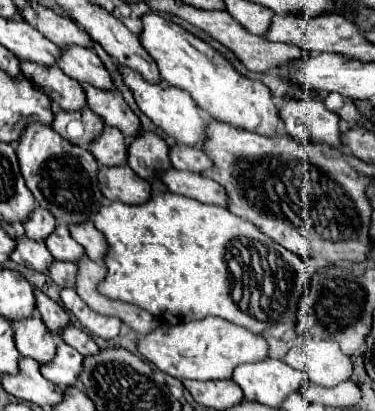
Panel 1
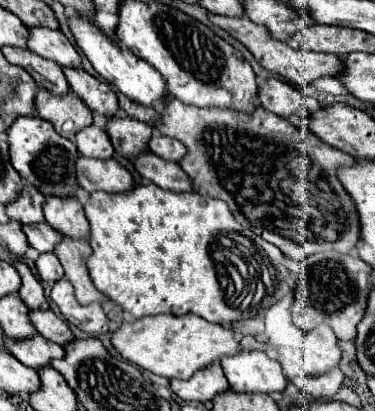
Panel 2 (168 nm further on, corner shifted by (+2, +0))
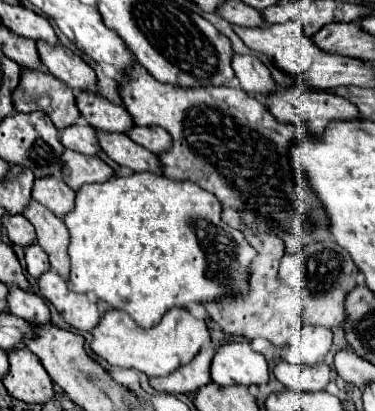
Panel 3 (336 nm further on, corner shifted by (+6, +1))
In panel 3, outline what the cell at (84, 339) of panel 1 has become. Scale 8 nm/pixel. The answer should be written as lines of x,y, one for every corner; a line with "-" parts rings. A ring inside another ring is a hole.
10,287
8,305
10,305
10,313
14,313
16,317
22,317
24,321
32,325
50,323
50,309
44,303
44,299
36,293
22,291
18,287

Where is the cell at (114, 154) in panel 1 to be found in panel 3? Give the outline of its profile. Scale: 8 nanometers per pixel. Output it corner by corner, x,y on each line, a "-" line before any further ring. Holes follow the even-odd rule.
76,123
72,127
66,127
60,135
60,141
66,149
78,151
82,155
98,155
100,153
96,129
88,123

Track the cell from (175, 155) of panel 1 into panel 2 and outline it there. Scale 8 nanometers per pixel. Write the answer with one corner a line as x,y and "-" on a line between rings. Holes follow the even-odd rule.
154,134
150,138
150,152
154,152
156,156
170,160
170,162
180,162
182,156
186,154
186,146
182,146
182,142
170,138
170,136
158,136

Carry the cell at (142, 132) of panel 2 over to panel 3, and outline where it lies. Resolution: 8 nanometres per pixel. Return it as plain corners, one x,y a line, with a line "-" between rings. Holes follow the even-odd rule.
84,91
76,95
76,105
80,109
80,115
98,131
128,133
130,127
134,127
134,121
124,107
106,101
98,93

